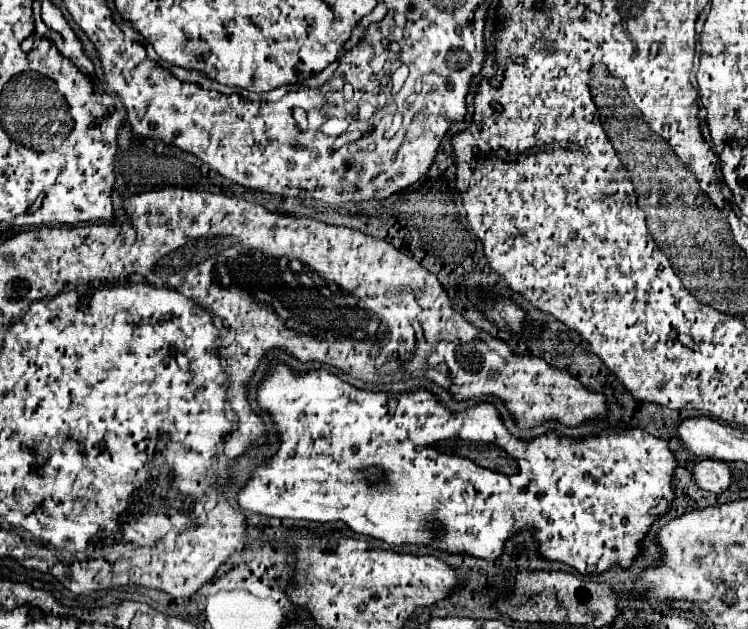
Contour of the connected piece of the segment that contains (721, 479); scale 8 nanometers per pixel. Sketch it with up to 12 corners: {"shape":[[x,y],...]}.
{"shape":[[717,459],[695,465],[701,489],[723,493],[731,485],[731,467]]}

